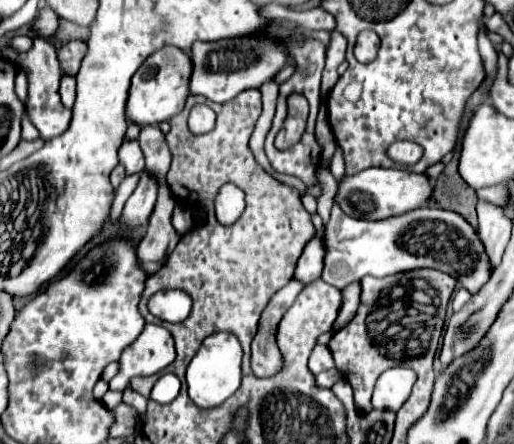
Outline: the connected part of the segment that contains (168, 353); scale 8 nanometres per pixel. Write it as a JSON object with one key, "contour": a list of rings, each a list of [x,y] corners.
{"contour":[[[147,324],[139,338],[129,344],[119,358],[119,372],[111,380],[111,390],[125,390],[133,376],[153,376],[175,360],[175,344],[163,326]]]}

